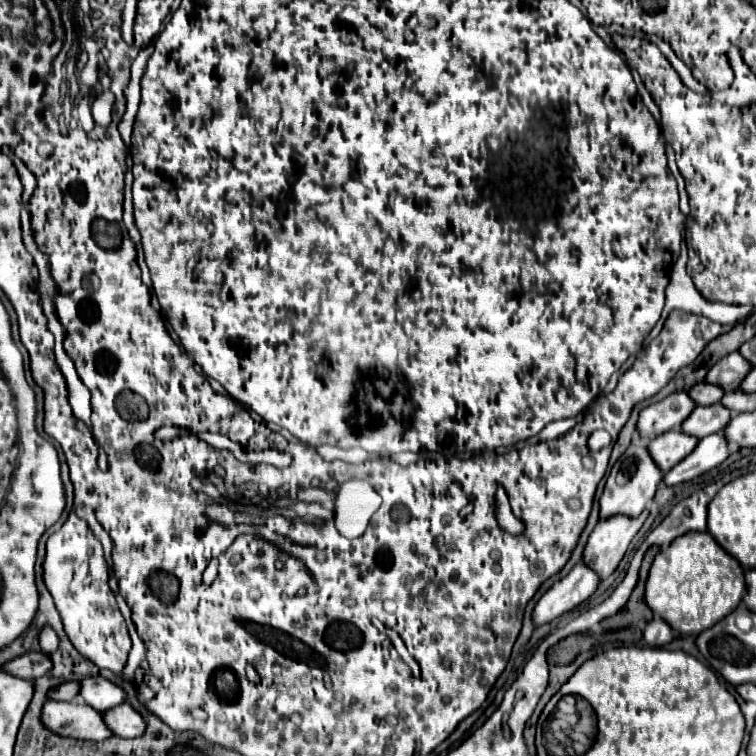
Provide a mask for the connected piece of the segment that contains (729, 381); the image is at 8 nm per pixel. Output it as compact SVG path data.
M735 351L723 357L721 361L717 361L715 367L711 367L705 383L715 383L725 391L737 391L739 383L745 379L749 371L751 371L751 365L741 357L739 351Z

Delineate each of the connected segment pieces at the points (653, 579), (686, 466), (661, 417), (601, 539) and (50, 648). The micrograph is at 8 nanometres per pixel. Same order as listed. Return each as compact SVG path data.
M685 533L655 557L645 585L645 603L675 631L699 635L741 603L743 589L741 565L709 533Z
M723 433L707 435L707 437L699 439L697 447L683 461L679 461L671 471L667 471L663 475L663 481L667 485L679 485L683 481L691 481L691 479L711 471L719 463L723 463L727 459L727 455L729 455L729 449L727 449L727 441L725 441Z
M675 391L669 397L665 397L663 401L645 407L639 413L639 421L637 421L639 439L645 441L645 439L653 439L665 431L679 429L681 423L689 417L689 413L693 409L695 409L695 403L683 391Z
M643 511L635 519L625 515L615 515L595 525L583 551L583 563L591 567L601 581L607 579L617 569L631 539L641 529L647 515L649 511Z
M43 627L39 633L39 645L43 649L43 653L53 653L59 645L59 639L55 635L55 631L51 627Z

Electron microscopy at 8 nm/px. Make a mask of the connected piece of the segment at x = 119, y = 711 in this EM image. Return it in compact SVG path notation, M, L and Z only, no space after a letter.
M121 703L119 707L105 711L103 719L109 731L113 731L117 737L141 737L145 733L143 717L129 703Z

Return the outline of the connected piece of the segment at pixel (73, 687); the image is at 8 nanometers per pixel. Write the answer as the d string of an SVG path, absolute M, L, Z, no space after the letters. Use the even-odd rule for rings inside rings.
M69 681L69 683L61 683L59 687L53 687L47 697L55 699L55 701L73 701L77 697L77 693L79 693L79 683Z

